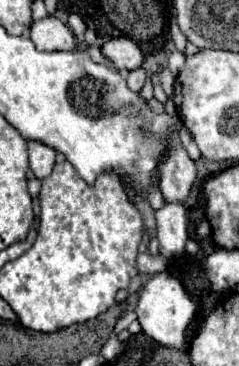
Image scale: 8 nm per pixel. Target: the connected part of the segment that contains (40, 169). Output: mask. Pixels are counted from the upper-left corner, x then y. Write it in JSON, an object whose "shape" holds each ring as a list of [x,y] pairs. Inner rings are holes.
{"shape":[[[28,141],[28,153],[30,153],[30,169],[38,179],[44,179],[50,175],[54,163],[56,163],[56,149],[40,143],[40,141]]]}

